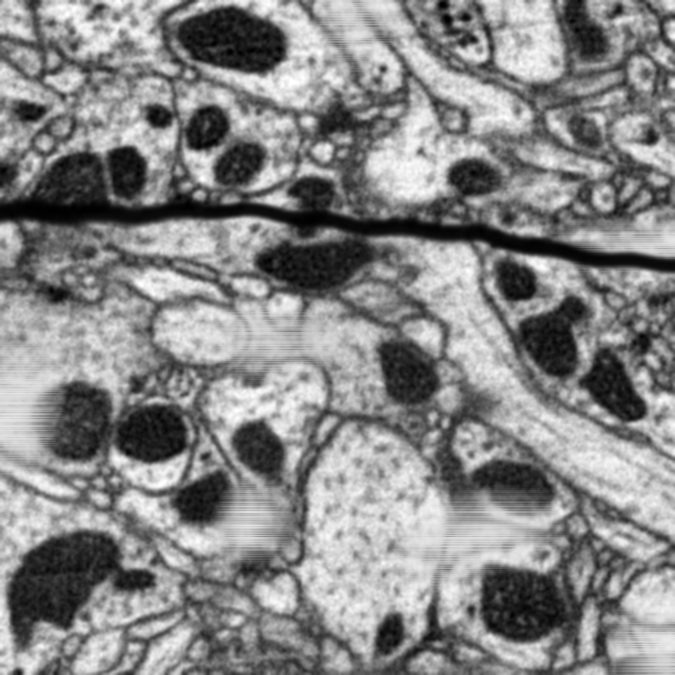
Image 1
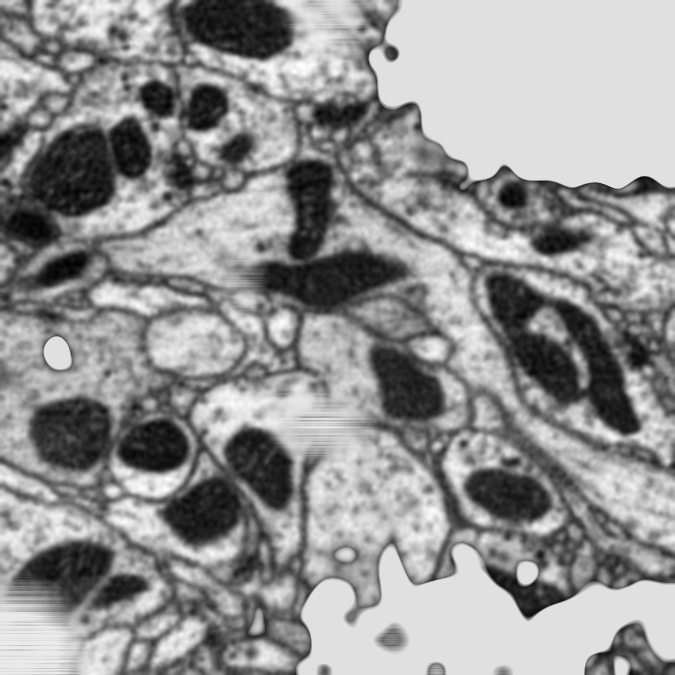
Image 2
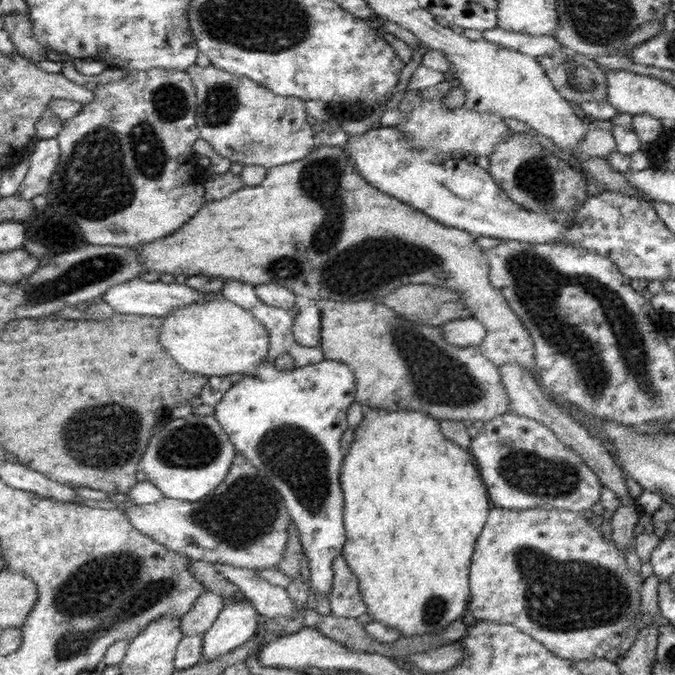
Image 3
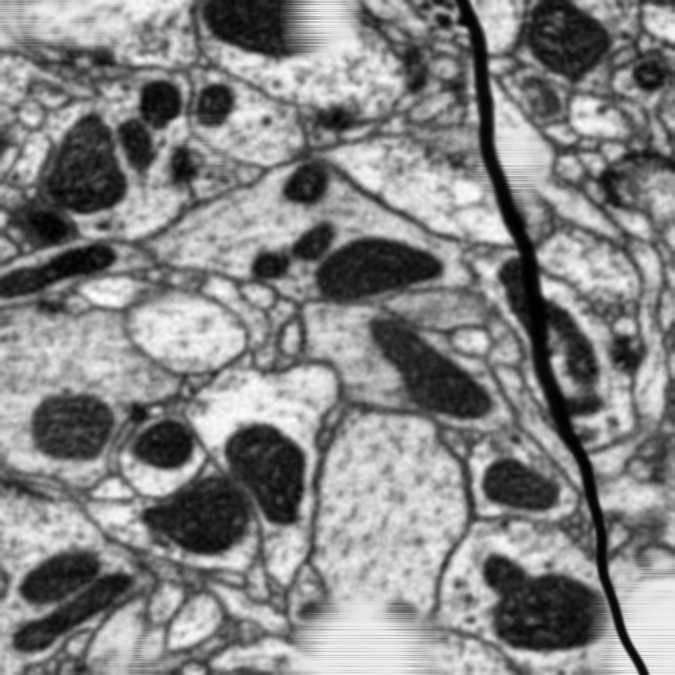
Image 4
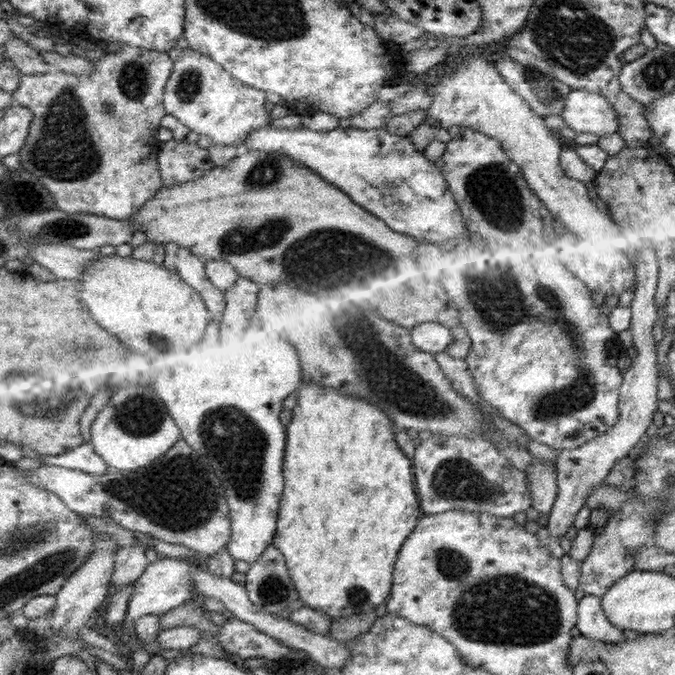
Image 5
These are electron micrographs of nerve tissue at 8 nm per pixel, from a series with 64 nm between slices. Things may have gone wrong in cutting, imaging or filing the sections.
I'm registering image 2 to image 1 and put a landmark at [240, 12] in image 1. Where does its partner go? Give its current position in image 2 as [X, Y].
[241, 0]

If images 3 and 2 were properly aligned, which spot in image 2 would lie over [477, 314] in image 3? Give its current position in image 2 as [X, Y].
[451, 329]

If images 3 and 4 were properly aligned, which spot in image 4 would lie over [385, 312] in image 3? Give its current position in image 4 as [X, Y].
[378, 317]

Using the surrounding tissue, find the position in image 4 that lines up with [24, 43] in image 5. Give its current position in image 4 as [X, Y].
[41, 75]

